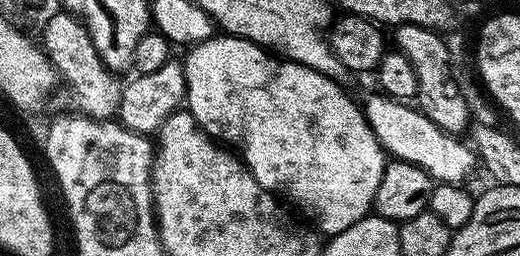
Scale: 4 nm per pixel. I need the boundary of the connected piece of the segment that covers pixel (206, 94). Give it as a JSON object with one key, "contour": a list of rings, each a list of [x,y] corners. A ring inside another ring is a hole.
{"contour":[[[216,33],[206,41],[191,44],[187,51],[188,56],[183,56],[182,59],[184,76],[186,77],[186,89],[188,90],[186,96],[187,111],[192,114],[194,121],[198,121],[198,125],[207,135],[235,148],[240,158],[244,160],[245,165],[250,169],[250,173],[254,173],[258,185],[262,185],[267,191],[271,191],[277,197],[283,197],[289,204],[297,203],[298,206],[305,207],[312,214],[313,221],[311,220],[311,222],[328,237],[342,233],[342,229],[350,229],[350,225],[354,225],[359,219],[364,218],[365,215],[373,210],[372,202],[378,193],[378,181],[382,181],[386,152],[370,129],[368,118],[364,116],[361,104],[359,102],[355,103],[340,88],[343,86],[337,80],[330,79],[328,76],[318,73],[309,67],[303,67],[301,63],[293,63],[291,59],[277,57],[257,45],[257,43],[250,42],[247,37],[240,36],[239,39],[236,35],[220,35],[220,33]]]}

